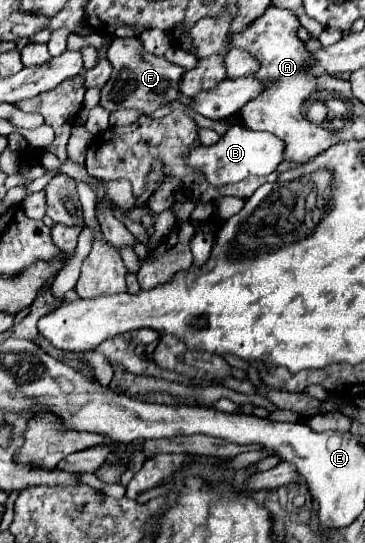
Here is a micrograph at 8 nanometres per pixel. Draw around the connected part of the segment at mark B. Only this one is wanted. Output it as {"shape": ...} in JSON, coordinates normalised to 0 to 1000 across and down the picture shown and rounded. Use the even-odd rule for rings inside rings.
{"shape":[[[644,228],[644,232],[627,232],[622,243],[589,265],[578,269],[545,265],[540,273],[518,276],[501,291],[518,309],[545,313],[578,343],[600,346],[600,343],[660,335],[693,320],[699,324],[742,320],[775,295],[775,262],[753,254],[748,247],[677,239],[660,228]]]}

